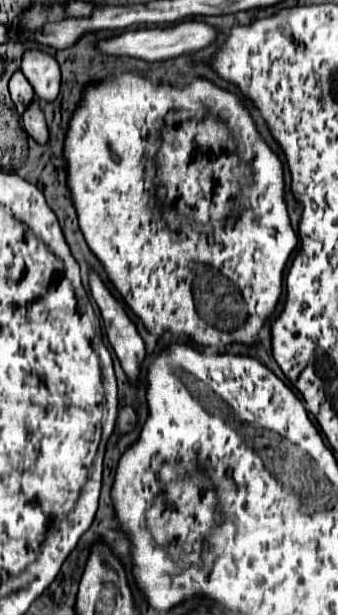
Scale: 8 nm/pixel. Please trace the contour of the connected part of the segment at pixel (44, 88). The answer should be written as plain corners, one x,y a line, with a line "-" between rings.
38,49
26,51
22,59
22,73
30,81
34,93
42,101
54,101
60,91
58,61

